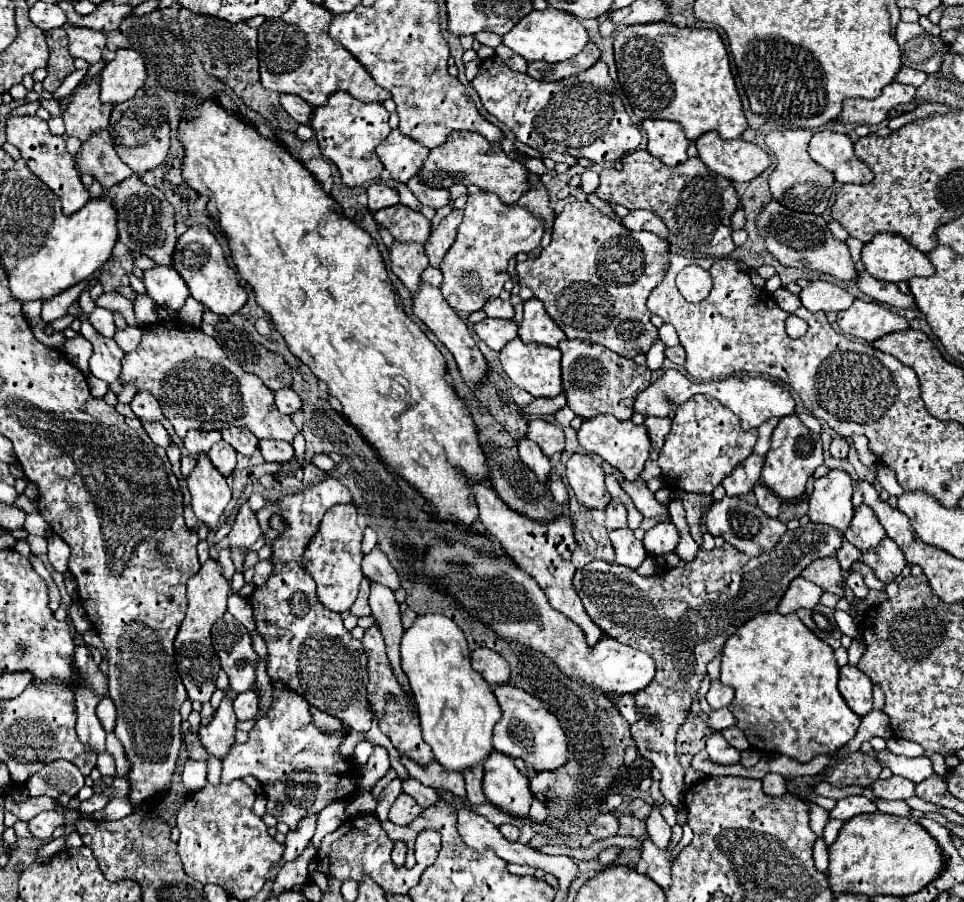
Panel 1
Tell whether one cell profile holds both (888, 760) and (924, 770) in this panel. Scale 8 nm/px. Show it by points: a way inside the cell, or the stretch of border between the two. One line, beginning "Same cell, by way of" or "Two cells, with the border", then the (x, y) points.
Same cell, by way of (906, 767)

